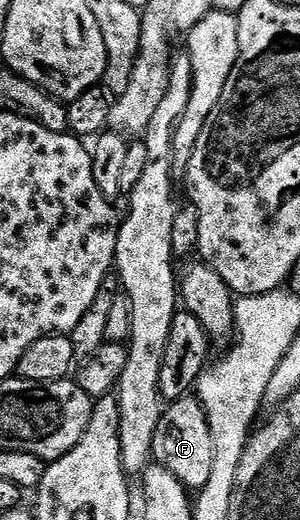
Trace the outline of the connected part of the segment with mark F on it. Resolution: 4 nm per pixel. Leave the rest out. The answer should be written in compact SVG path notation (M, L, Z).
M197 397L180 398L162 409L159 428L155 428L152 461L167 468L167 472L171 472L171 476L179 479L181 485L190 492L199 492L207 484L213 463L213 441L205 409Z

